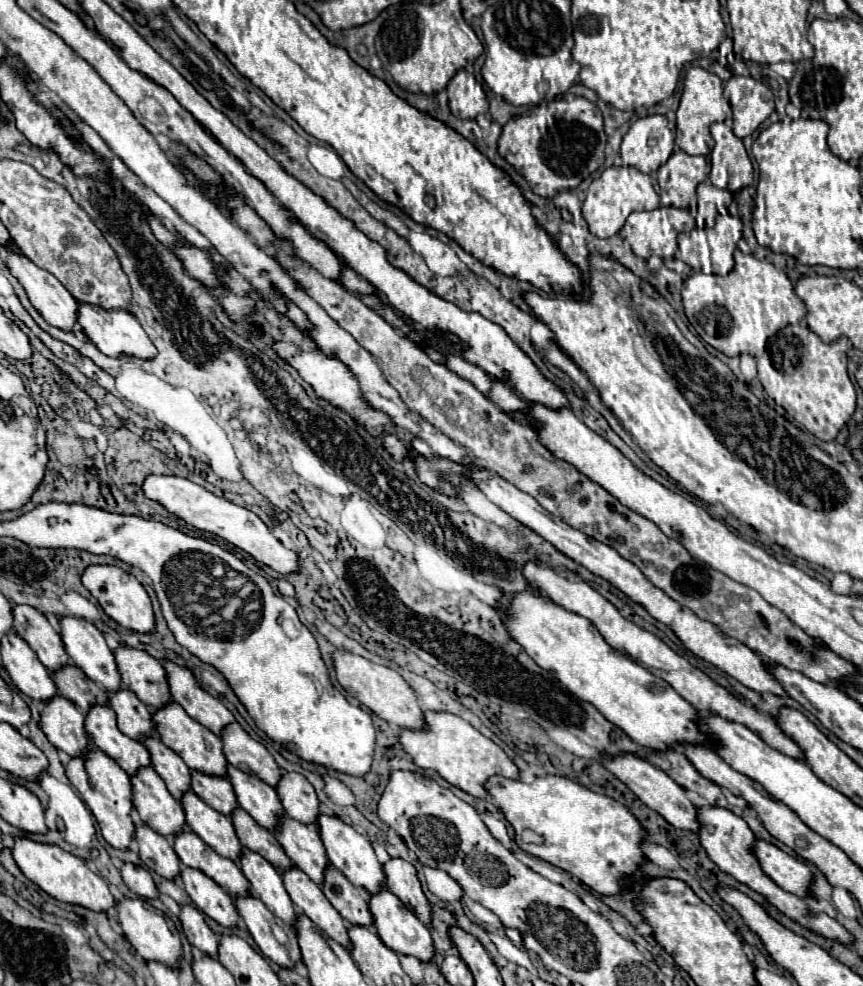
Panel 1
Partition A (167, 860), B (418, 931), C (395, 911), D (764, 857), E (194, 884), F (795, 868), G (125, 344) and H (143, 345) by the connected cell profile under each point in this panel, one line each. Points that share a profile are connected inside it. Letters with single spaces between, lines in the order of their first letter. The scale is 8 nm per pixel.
A
B C
D F
E
G H

